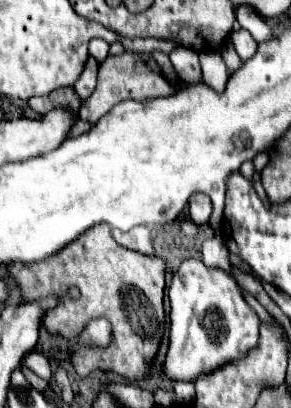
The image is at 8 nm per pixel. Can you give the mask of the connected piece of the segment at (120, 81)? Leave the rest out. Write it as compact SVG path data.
M123 52L119 56L107 56L99 66L97 88L79 108L79 118L95 124L115 104L119 104L123 100L129 100L129 98L135 98L135 100L157 98L157 96L167 96L169 92L173 92L173 88L165 80L165 76L161 74L161 68L153 60L153 56L149 56L149 54L129 54L129 52Z

